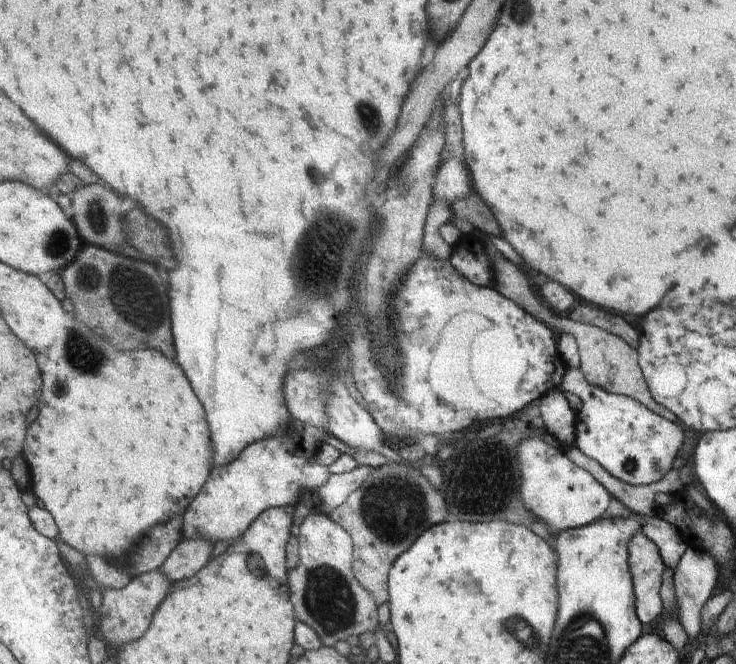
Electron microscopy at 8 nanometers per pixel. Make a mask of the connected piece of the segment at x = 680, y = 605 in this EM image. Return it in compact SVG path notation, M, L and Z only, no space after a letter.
M690 545L681 558L677 560L677 566L673 568L673 594L676 601L674 616L685 634L687 641L691 642L701 633L700 610L707 599L711 598L711 591L718 581L718 572L711 556L694 545Z

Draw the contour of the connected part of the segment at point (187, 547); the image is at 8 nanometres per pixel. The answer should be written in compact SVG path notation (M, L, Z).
M204 539L182 541L160 572L173 584L194 578L212 560L213 544Z

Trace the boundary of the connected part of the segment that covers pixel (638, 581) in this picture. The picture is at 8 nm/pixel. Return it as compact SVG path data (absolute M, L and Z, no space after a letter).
M643 532L631 538L629 556L637 617L642 624L649 624L661 612L661 602L657 592L663 574L663 562L659 558L655 544Z

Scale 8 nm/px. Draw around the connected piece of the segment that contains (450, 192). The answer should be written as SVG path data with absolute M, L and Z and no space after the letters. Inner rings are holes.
M451 158L441 163L437 178L433 180L434 202L437 198L445 198L453 203L453 200L462 198L465 194L467 197L472 191L475 190L472 188L471 174L464 161Z

